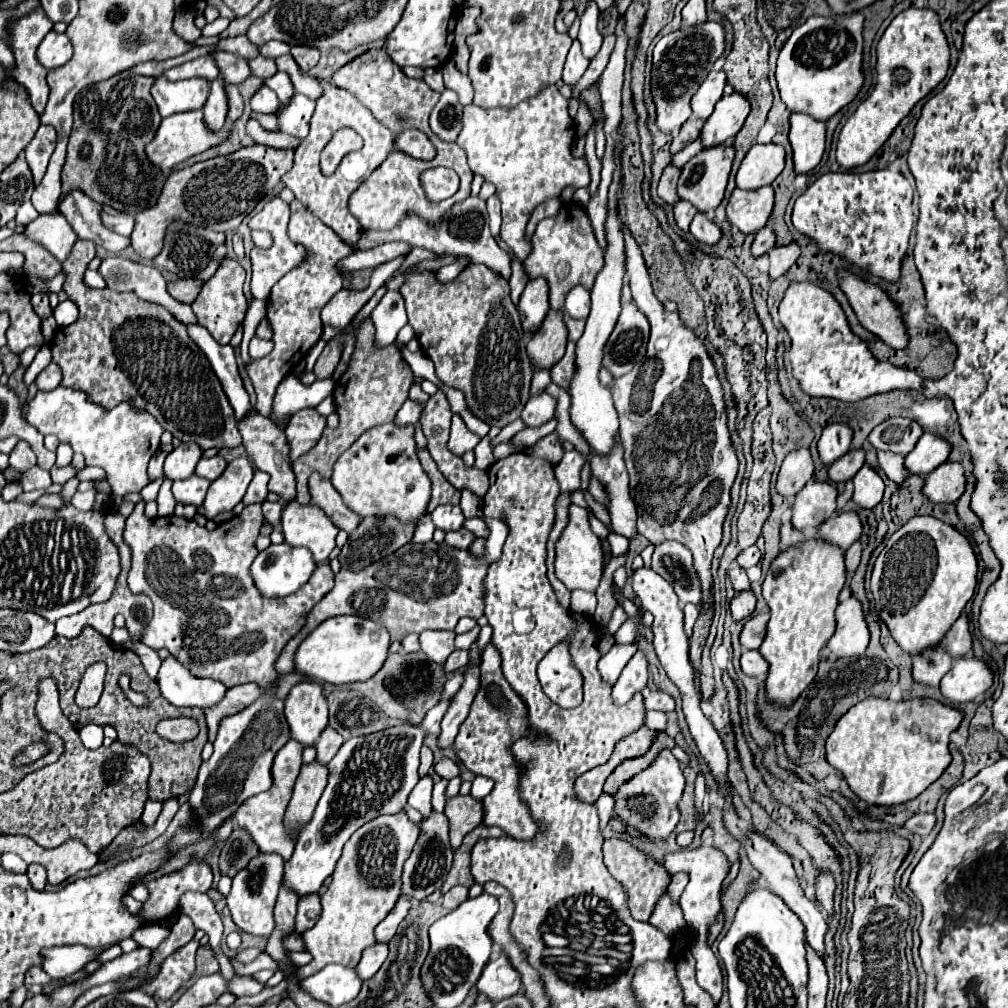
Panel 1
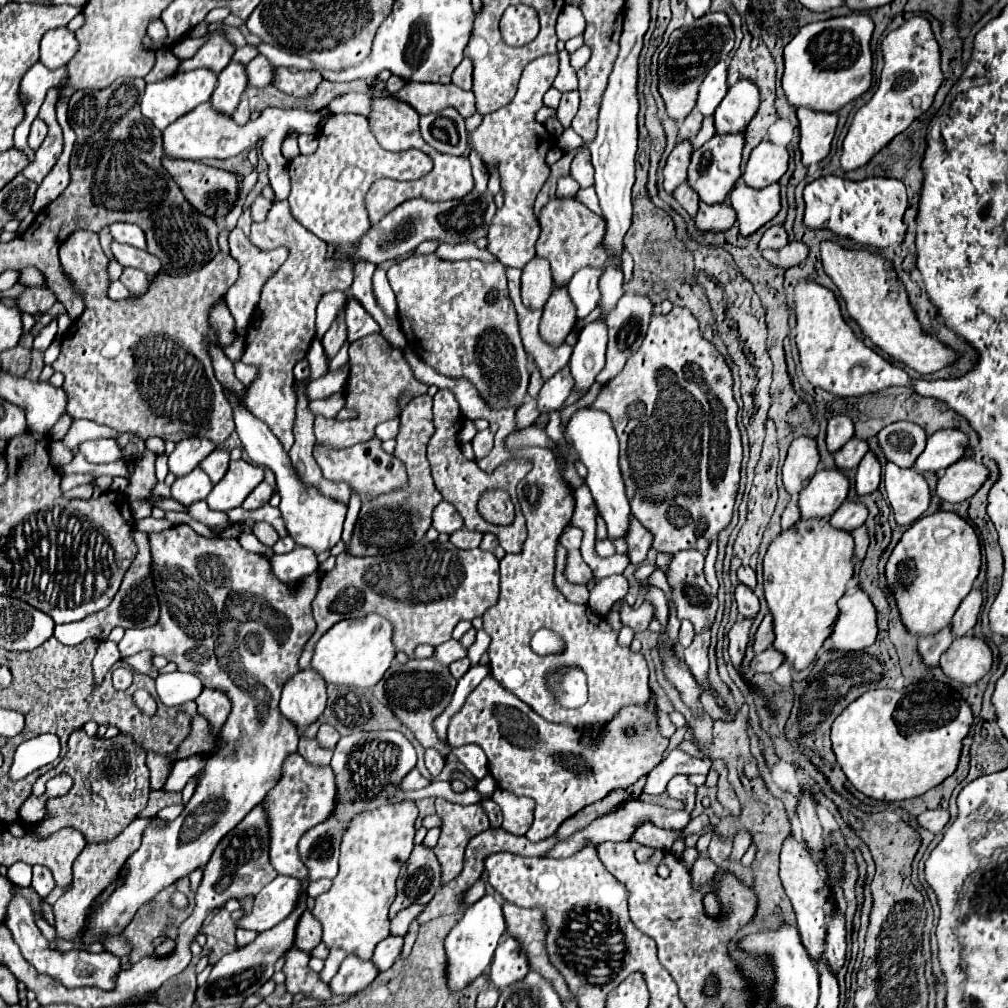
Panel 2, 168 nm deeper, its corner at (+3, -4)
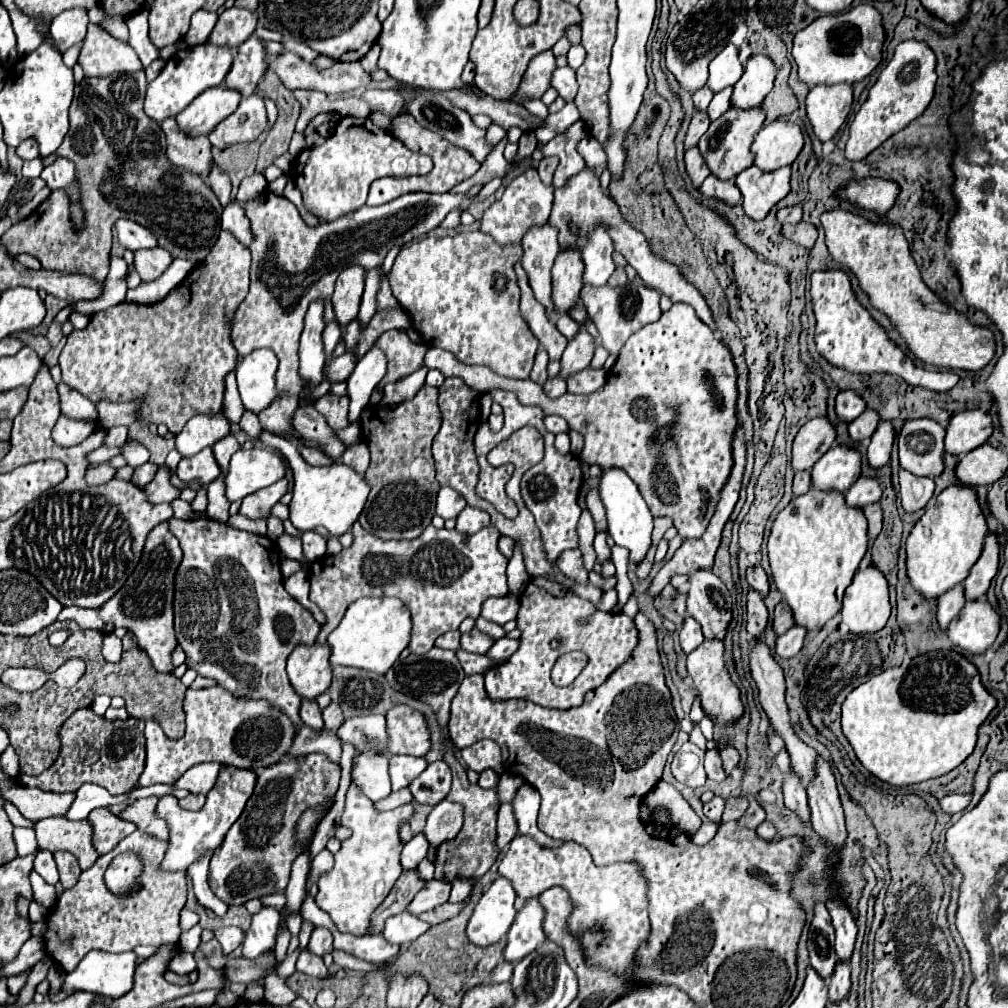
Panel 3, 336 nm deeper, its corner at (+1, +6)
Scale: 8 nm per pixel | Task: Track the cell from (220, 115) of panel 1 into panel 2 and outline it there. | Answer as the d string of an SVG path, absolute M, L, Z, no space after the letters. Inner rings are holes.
M231 62L221 74L219 84L211 96L211 104L215 110L231 116L241 102L241 94L247 88L247 74L241 62Z

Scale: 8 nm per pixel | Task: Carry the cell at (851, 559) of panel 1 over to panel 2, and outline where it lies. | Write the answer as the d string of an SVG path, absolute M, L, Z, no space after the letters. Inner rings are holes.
M863 524L857 530L853 530L851 534L855 538L855 562L857 562L857 560L865 558L865 552L867 552L867 546L869 546L869 532L867 532L867 526Z

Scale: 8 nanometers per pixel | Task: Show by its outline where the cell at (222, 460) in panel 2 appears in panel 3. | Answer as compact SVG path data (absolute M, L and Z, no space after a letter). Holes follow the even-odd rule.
M231 434L225 436L225 438L221 438L219 442L215 442L215 446L213 446L213 456L215 456L215 460L217 460L217 464L219 464L219 468L221 468L223 474L227 474L229 460L231 460L231 456L233 456L239 448L241 448L241 446L239 446L237 438L231 436Z

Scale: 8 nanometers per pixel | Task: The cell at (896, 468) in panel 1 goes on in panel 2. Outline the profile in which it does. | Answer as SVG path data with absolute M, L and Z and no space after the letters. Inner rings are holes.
M887 462L885 466L885 488L895 512L897 524L913 524L929 508L931 492L921 474L905 470Z

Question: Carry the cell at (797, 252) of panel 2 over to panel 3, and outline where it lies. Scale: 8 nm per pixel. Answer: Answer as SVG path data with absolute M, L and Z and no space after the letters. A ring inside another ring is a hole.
M799 222L795 226L785 224L783 236L787 236L787 240L791 240L803 248L813 248L813 244L817 240L817 230L813 224L807 224L807 222Z

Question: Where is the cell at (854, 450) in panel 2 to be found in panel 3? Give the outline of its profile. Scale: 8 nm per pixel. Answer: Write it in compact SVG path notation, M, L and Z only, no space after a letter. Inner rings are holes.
M865 410L855 422L849 424L849 436L853 442L861 442L861 440L867 440L875 428L879 424L879 416L873 412L873 410Z

